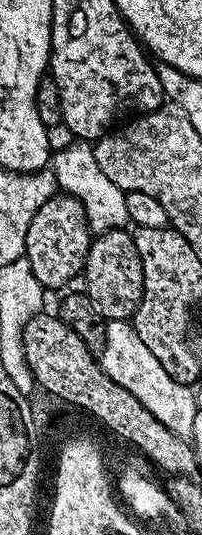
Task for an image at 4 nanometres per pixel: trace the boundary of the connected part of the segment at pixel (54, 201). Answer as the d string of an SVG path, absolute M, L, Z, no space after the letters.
M57 194L48 198L32 218L24 258L32 266L32 274L36 274L43 289L62 290L70 278L84 272L91 239L90 223L84 214L84 206L80 206L74 196Z

